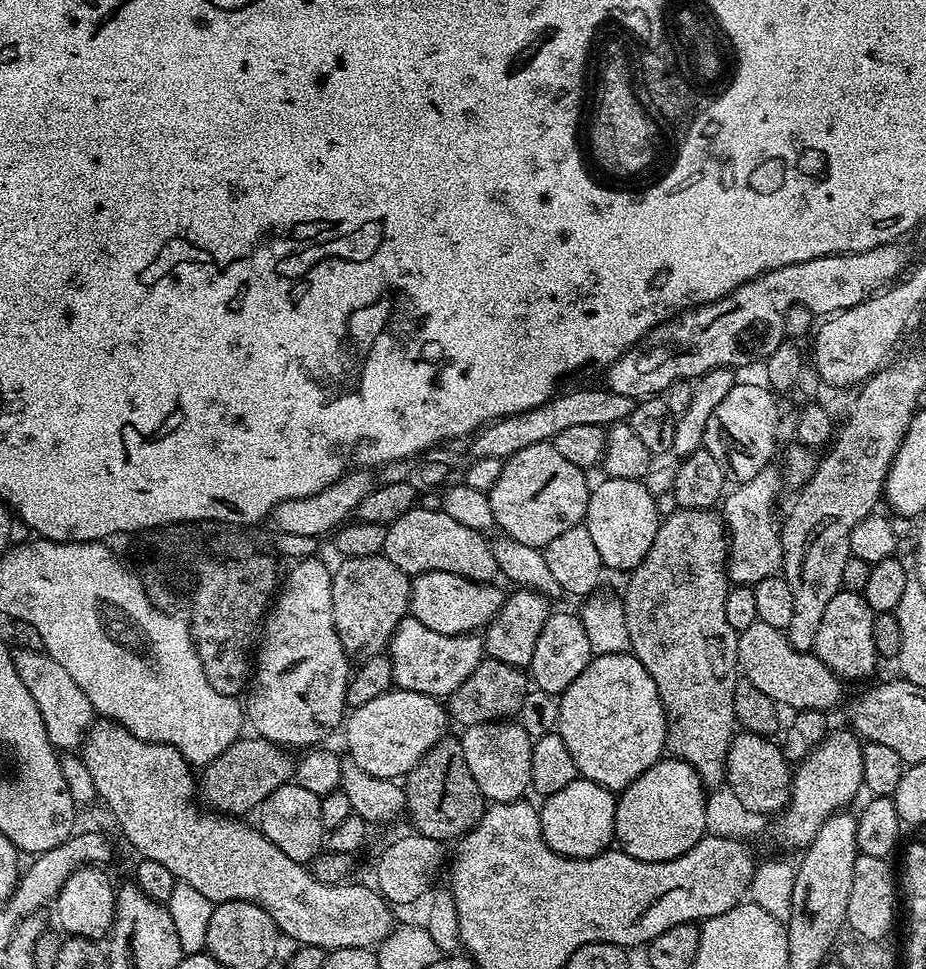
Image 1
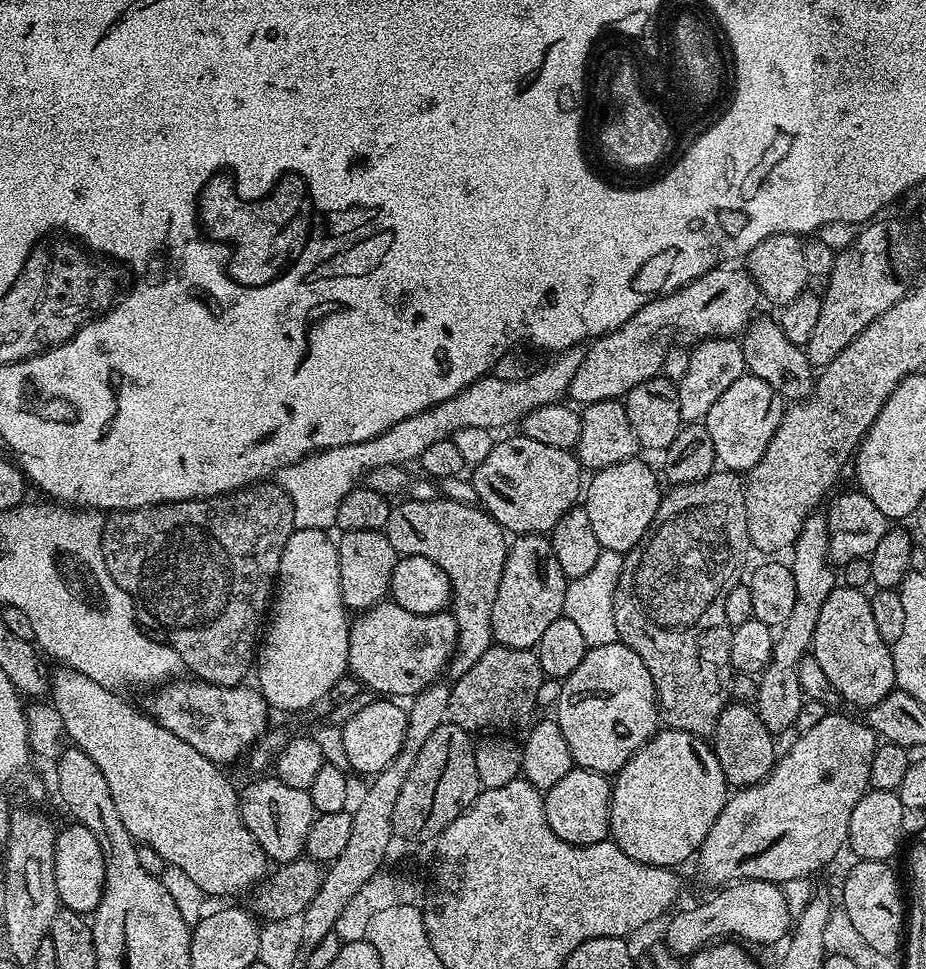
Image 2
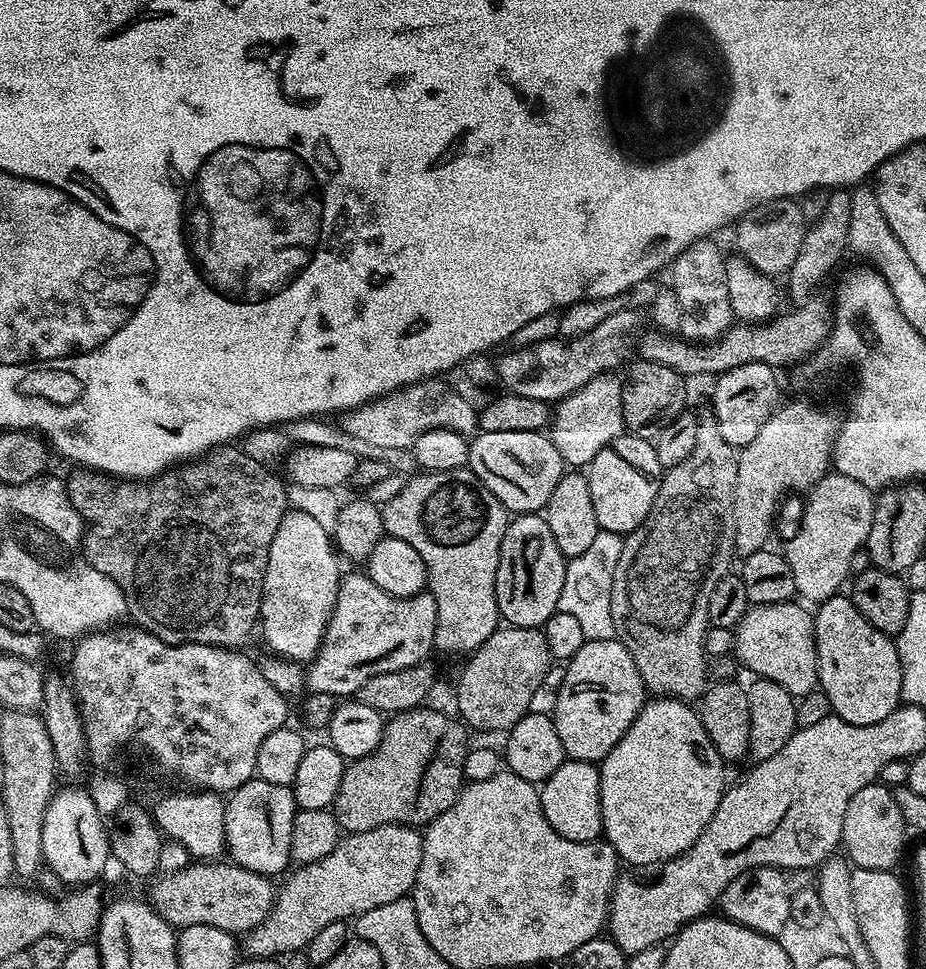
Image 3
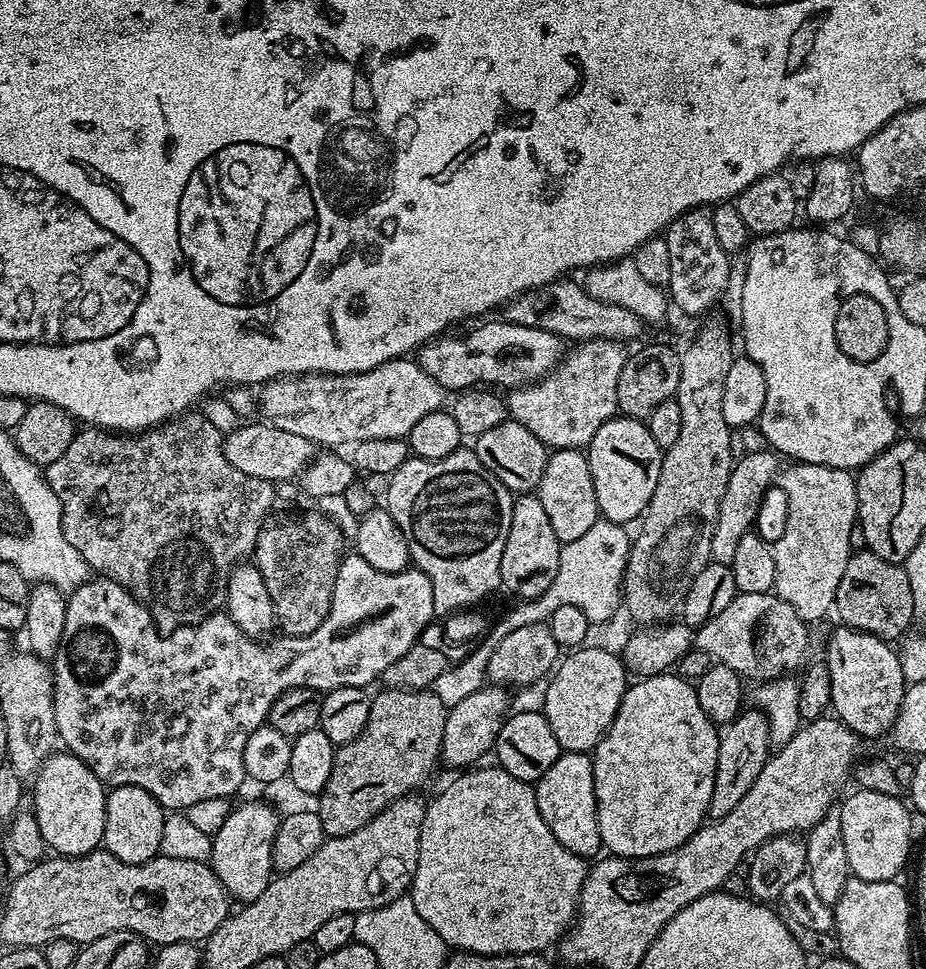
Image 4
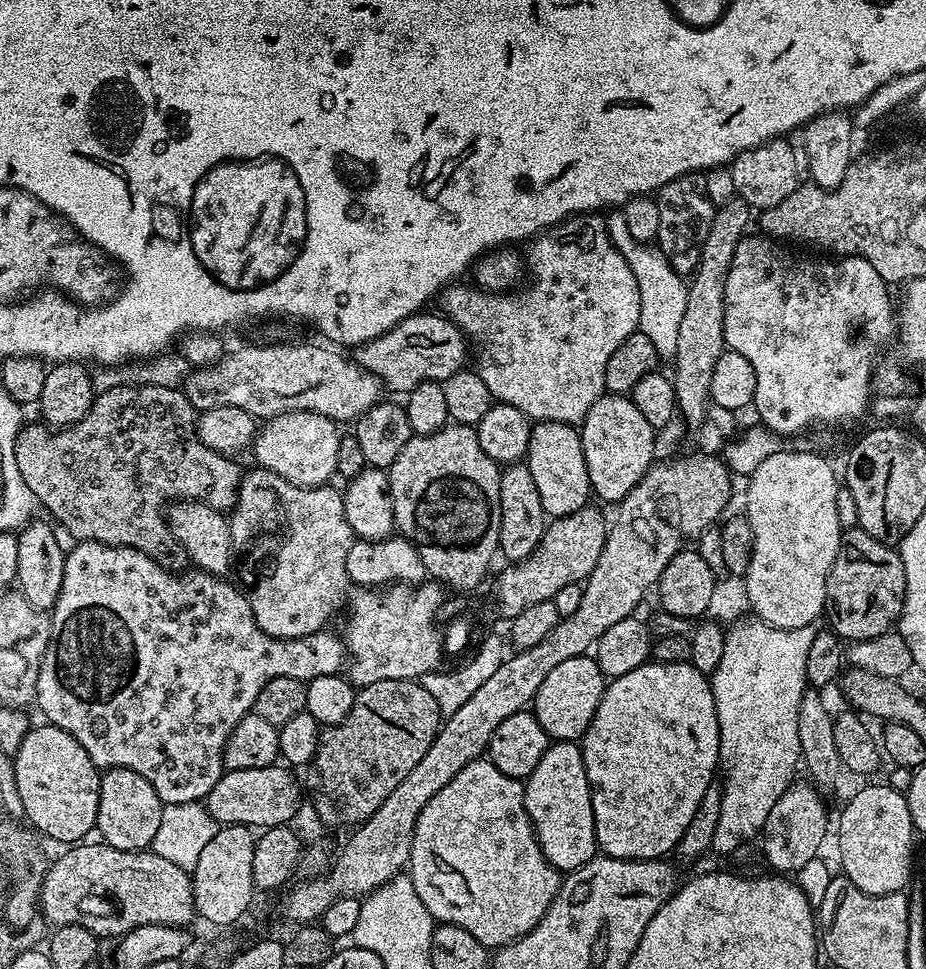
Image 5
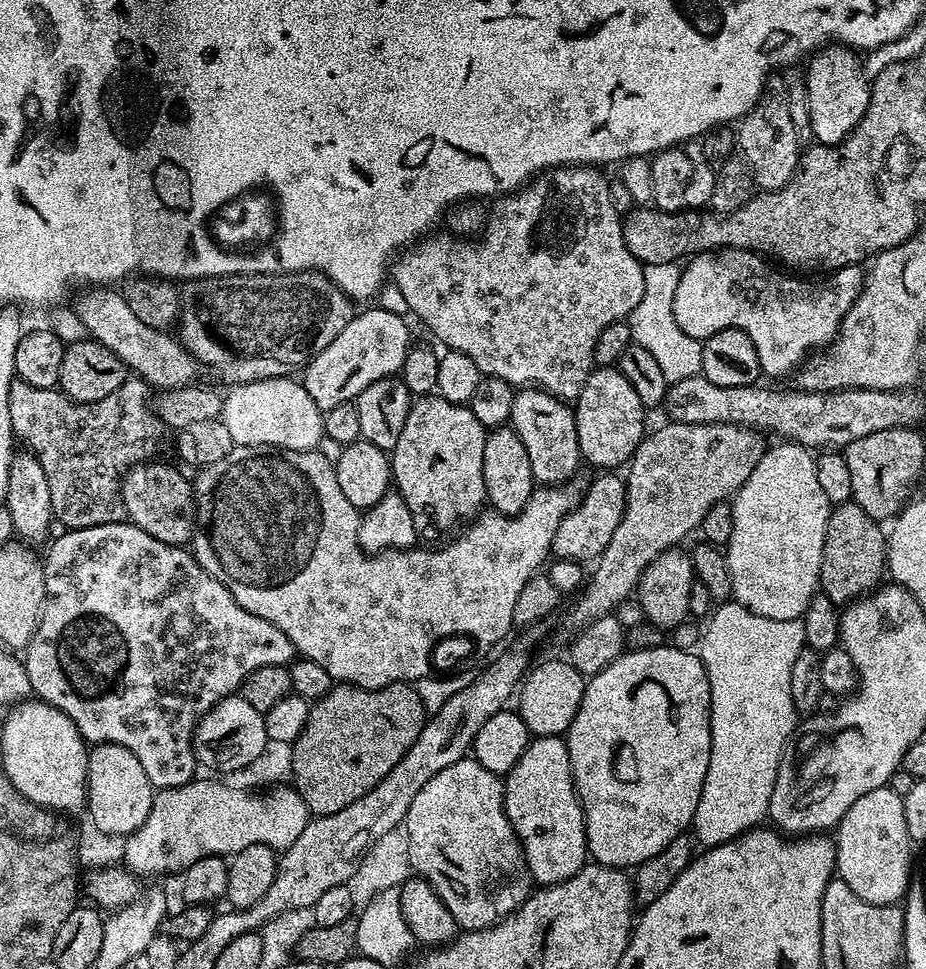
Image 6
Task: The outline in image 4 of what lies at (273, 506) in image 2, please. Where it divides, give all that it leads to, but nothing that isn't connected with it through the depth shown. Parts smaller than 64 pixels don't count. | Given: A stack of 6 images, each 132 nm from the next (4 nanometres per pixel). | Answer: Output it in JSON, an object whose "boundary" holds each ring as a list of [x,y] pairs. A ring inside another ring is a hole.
{"boundary":[[[189,410],[139,434],[117,434],[95,426],[85,427],[77,431],[74,442],[66,446],[66,454],[62,454],[58,462],[50,462],[43,469],[44,479],[48,481],[50,490],[58,494],[58,502],[62,506],[62,534],[66,542],[70,542],[70,546],[74,546],[74,550],[82,554],[93,573],[116,580],[133,598],[147,606],[152,623],[165,634],[185,628],[187,624],[201,624],[207,616],[217,615],[225,607],[228,599],[228,579],[232,576],[232,569],[247,561],[244,560],[247,556],[249,559],[255,553],[258,534],[273,515],[272,503],[276,500],[277,490],[274,484],[268,480],[250,477],[232,466],[224,453],[224,441],[225,437],[216,429],[214,422],[206,419],[203,411]]]}

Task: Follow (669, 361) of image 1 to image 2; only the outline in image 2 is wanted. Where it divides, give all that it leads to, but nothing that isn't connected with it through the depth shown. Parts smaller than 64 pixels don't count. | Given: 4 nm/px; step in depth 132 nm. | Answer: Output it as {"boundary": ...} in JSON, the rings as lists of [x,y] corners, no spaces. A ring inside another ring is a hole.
{"boundary":[[[736,266],[711,268],[677,292],[668,292],[651,300],[622,327],[595,337],[587,345],[582,366],[578,366],[578,372],[574,374],[574,382],[570,382],[567,399],[580,406],[620,400],[634,390],[634,386],[661,375],[669,349],[692,346],[713,338],[739,337],[757,315],[756,303],[761,303],[762,297],[751,274],[743,267],[732,267]]]}

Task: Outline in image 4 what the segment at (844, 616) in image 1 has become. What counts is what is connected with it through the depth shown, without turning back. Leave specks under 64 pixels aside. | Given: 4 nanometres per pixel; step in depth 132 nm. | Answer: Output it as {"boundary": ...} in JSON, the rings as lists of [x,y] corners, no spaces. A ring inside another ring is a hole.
{"boundary":[[[847,626],[837,629],[828,644],[826,657],[830,670],[831,711],[835,719],[861,738],[891,733],[906,687],[899,651],[889,641],[880,640],[874,634]]]}

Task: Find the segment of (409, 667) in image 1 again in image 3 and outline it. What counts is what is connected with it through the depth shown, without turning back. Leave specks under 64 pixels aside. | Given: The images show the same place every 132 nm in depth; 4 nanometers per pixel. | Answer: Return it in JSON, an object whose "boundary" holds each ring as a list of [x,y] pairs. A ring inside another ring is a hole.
{"boundary":[[[363,571],[352,572],[343,577],[340,582],[340,589],[337,592],[337,602],[333,608],[332,617],[329,618],[328,625],[325,628],[324,640],[321,642],[320,650],[316,653],[315,660],[311,661],[306,668],[306,688],[309,693],[317,692],[318,694],[330,694],[335,698],[351,697],[360,686],[368,678],[374,677],[376,674],[385,674],[390,671],[406,670],[407,667],[414,667],[416,664],[425,663],[429,659],[428,655],[433,655],[434,649],[434,626],[436,625],[436,607],[434,606],[434,598],[431,592],[425,590],[416,596],[410,598],[394,598],[390,594],[386,594],[386,590],[382,590],[378,586],[374,586],[374,582]]]}

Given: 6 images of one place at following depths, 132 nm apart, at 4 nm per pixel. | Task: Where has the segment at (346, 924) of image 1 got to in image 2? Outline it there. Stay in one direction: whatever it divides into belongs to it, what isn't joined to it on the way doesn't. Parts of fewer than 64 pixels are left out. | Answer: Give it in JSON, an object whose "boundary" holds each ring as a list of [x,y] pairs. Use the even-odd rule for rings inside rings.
{"boundary":[[[60,666],[57,669],[57,672],[53,671],[50,676],[50,703],[61,715],[65,737],[75,747],[90,754],[90,759],[98,765],[98,770],[102,770],[102,775],[106,777],[106,786],[110,786],[110,794],[114,798],[114,807],[117,808],[118,815],[122,817],[122,826],[126,826],[126,830],[130,830],[132,839],[136,841],[137,845],[154,850],[154,854],[158,854],[158,858],[162,858],[167,867],[185,872],[198,886],[198,890],[204,892],[205,897],[236,896],[239,892],[246,891],[245,893],[247,893],[249,890],[255,889],[269,875],[270,861],[262,850],[262,846],[258,846],[258,842],[254,842],[254,834],[250,834],[250,830],[246,830],[246,826],[242,822],[240,792],[224,777],[225,769],[219,764],[210,762],[210,758],[198,754],[198,750],[194,750],[194,746],[182,742],[182,738],[178,738],[178,734],[170,734],[170,730],[166,730],[152,719],[147,711],[139,712],[134,705],[127,704],[120,697],[119,691],[102,686],[98,682],[94,682],[94,678],[86,678],[86,674],[78,674],[78,670],[73,668]]]}

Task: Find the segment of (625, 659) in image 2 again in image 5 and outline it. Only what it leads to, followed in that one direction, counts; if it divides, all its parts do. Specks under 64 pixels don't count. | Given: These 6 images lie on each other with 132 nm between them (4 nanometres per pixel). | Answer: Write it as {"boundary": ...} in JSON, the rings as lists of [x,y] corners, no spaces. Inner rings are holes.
{"boundary":[[[588,654],[566,658],[546,674],[542,686],[538,686],[538,694],[533,698],[530,711],[538,718],[542,730],[553,741],[579,741],[594,718],[594,710],[598,710],[598,702],[602,702],[602,694],[606,687],[606,677],[598,666],[598,662]]]}

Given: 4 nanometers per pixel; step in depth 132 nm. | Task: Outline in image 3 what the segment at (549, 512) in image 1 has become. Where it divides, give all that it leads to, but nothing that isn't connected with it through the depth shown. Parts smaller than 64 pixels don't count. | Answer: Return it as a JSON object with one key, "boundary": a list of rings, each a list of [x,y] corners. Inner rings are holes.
{"boundary":[[[526,430],[473,435],[468,446],[467,467],[512,514],[536,514],[543,510],[566,471],[562,454],[558,454],[558,446],[554,446],[551,435]]]}

